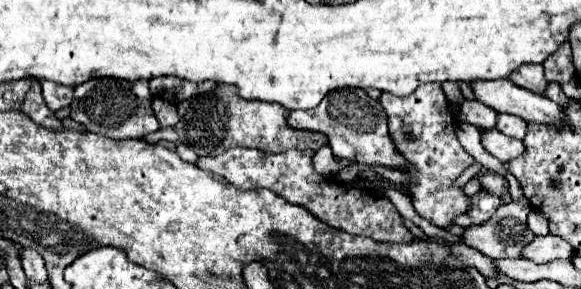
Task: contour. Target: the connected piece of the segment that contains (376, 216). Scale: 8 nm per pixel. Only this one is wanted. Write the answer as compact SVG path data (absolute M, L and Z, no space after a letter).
M234 147L226 153L214 157L200 157L196 165L202 171L216 173L232 183L236 189L256 189L266 187L274 191L278 197L286 199L288 203L300 205L308 209L314 217L328 223L334 229L372 237L376 241L388 243L410 243L412 233L404 227L400 213L386 197L372 197L368 191L360 187L342 187L332 177L322 177L312 167L312 155L308 151L286 151L286 153L260 153L256 149L242 149Z

